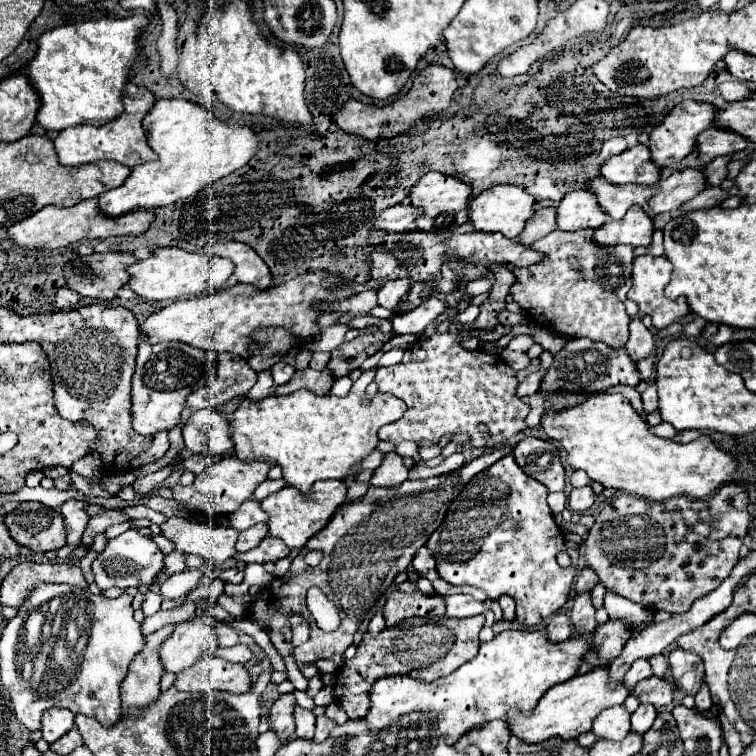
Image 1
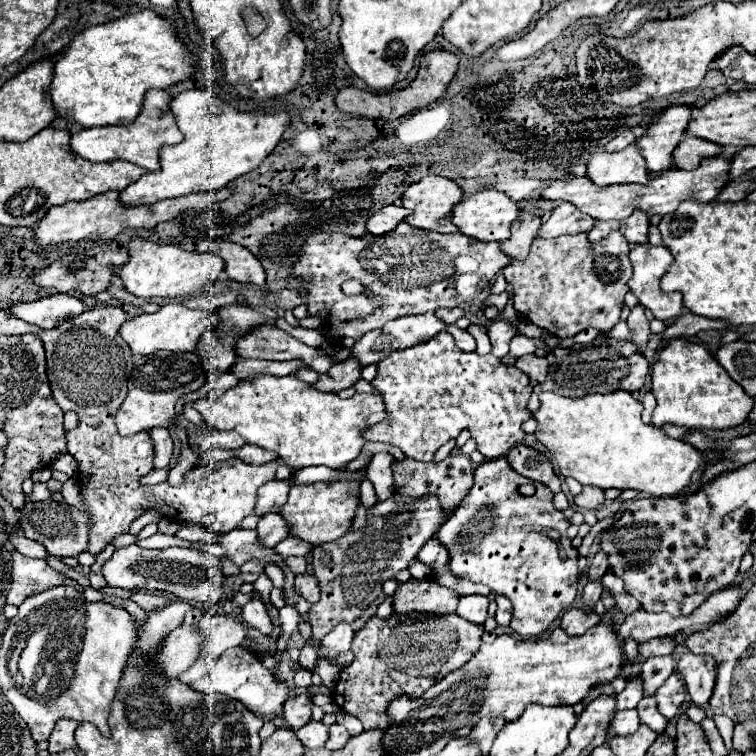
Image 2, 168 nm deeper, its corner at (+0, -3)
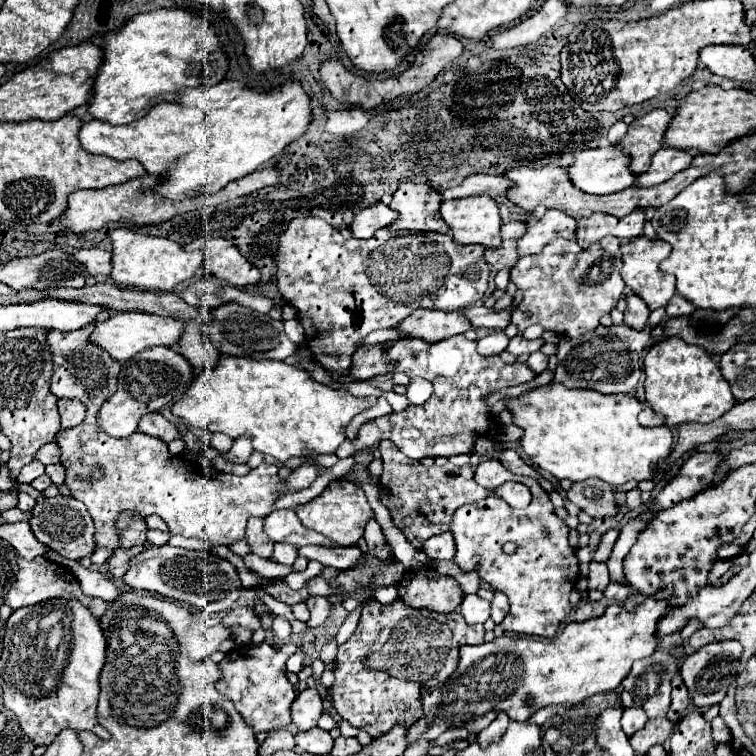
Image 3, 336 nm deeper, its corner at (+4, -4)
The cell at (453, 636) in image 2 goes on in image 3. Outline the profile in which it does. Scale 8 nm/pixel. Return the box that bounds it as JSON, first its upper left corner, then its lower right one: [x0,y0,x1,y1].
[333,599,483,737]

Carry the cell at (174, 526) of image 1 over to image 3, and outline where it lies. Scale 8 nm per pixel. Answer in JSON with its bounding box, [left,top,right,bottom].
[245,517,273,557]

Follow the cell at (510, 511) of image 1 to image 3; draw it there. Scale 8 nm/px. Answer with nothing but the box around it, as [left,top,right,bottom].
[449,459,579,637]

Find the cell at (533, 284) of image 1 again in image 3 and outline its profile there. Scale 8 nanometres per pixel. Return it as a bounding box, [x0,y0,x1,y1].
[511,235,625,339]

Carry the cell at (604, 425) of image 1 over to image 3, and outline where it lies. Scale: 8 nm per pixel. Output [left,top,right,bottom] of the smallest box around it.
[507,385,673,485]

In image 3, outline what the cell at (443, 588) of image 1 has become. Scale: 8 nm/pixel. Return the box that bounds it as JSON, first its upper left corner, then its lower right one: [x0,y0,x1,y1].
[455,571,481,593]

